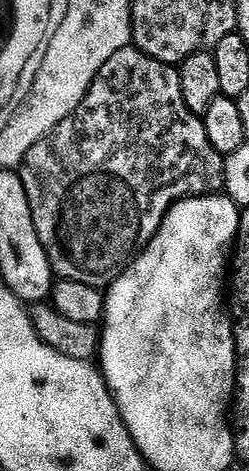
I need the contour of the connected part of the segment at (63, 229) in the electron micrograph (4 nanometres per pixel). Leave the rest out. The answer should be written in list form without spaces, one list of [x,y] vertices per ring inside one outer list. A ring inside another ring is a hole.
[[[130,45],[119,49],[119,53],[115,53],[115,57],[111,57],[111,61],[103,65],[103,69],[99,69],[95,81],[89,86],[89,91],[83,97],[81,104],[67,118],[59,121],[59,125],[49,135],[44,135],[42,139],[35,141],[35,145],[31,145],[19,168],[22,184],[26,187],[27,201],[30,202],[31,221],[34,222],[35,233],[38,234],[38,239],[46,251],[54,276],[58,280],[92,285],[101,285],[101,282],[104,284],[112,280],[129,266],[131,260],[138,254],[142,240],[148,241],[153,238],[153,234],[160,229],[161,222],[164,221],[165,215],[174,203],[191,199],[194,195],[220,192],[225,182],[223,156],[218,151],[207,149],[208,142],[204,118],[191,113],[191,109],[187,109],[187,101],[183,101],[180,70],[176,66],[157,61],[155,57],[149,57],[138,47]]]

